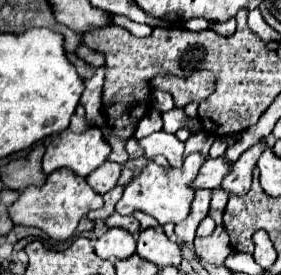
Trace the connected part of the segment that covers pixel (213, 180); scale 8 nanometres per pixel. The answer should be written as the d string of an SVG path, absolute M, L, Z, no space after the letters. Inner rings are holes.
M226 156L220 158L206 158L206 162L200 168L198 178L194 180L194 188L218 188L222 180L230 174L234 162L230 162Z

